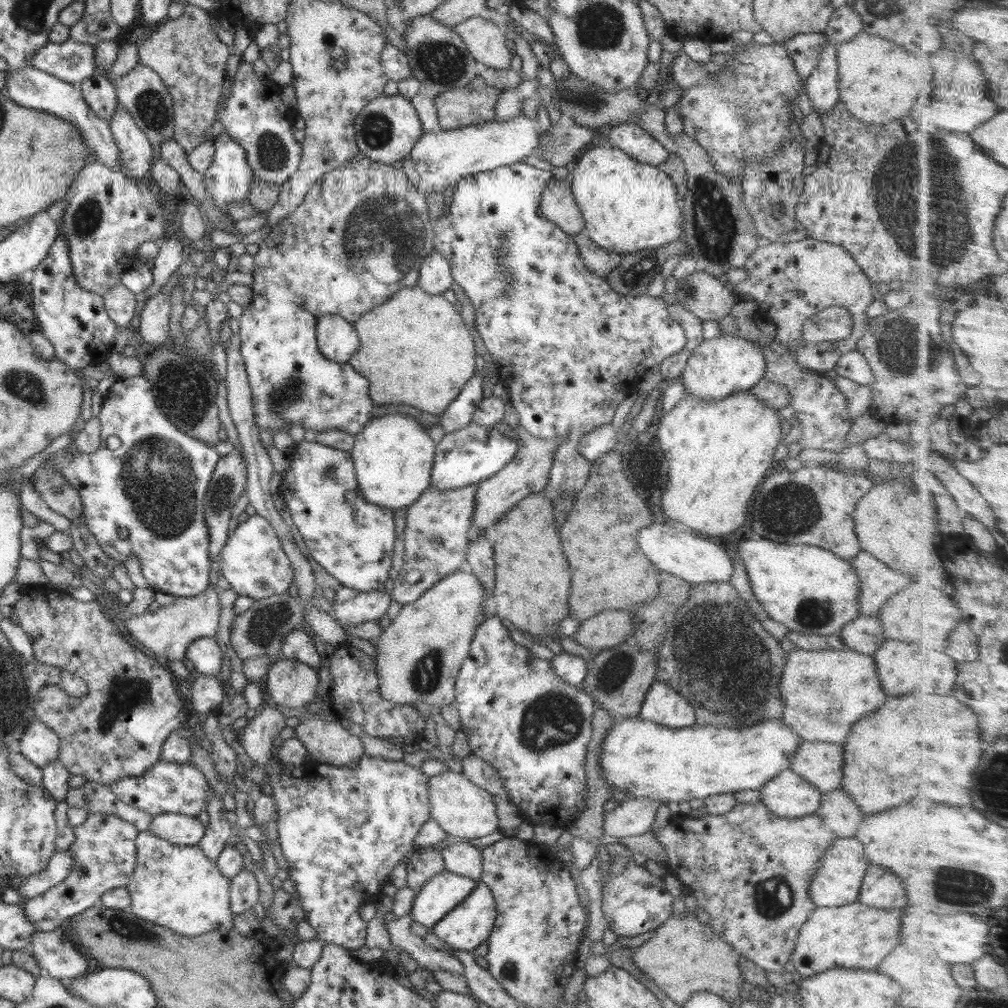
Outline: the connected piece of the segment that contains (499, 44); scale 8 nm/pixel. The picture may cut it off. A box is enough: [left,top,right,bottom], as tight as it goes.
[451,16,513,70]

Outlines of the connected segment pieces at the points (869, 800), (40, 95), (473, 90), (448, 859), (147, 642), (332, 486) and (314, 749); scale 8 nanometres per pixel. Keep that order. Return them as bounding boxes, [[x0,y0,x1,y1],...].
[[841,693,990,814],[4,66,128,176],[433,74,501,130],[439,843,483,880],[121,585,221,661],[279,439,394,592],[294,716,364,767]]

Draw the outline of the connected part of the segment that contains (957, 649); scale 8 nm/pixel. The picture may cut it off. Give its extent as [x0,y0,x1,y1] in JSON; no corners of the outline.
[944,622,983,664]

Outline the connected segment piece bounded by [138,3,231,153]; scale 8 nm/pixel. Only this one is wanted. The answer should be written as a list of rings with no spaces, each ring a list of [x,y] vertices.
[[[185,3],[182,16],[166,18],[161,28],[138,45],[139,63],[157,72],[168,87],[175,116],[173,139],[187,153],[206,140],[205,132],[218,118],[217,106],[225,81],[224,66],[231,54],[228,46],[210,29],[212,19],[206,9]]]

